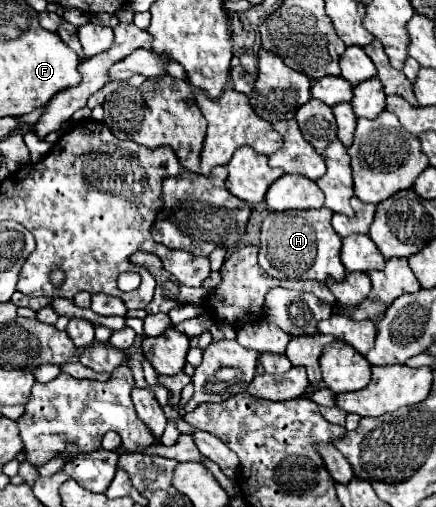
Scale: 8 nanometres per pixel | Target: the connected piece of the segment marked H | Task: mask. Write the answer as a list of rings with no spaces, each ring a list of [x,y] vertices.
[[[329,208],[319,210],[287,210],[287,212],[269,212],[261,224],[261,244],[259,244],[259,266],[273,278],[299,278],[299,280],[327,280],[329,276],[337,282],[345,278],[345,266],[341,264],[341,238],[335,236],[331,228],[333,212]]]

